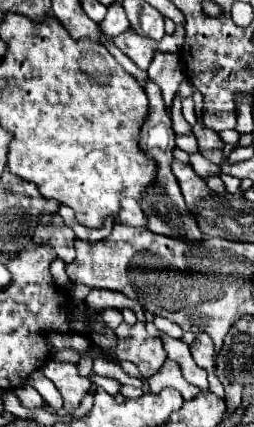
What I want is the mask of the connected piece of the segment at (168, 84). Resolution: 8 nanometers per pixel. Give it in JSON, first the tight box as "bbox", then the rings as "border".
{"bbox":[147,51,185,107],"border":[[[155,51],[147,75],[161,87],[163,99],[169,107],[169,101],[173,101],[179,83],[185,81],[185,65],[181,65],[181,57],[179,53],[163,53],[163,51]]]}

